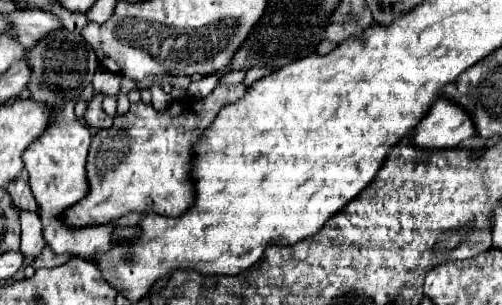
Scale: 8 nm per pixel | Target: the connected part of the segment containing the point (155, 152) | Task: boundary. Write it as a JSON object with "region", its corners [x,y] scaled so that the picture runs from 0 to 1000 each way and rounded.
{"region":[[[432,275],[412,321],[349,328],[321,367],[301,341],[261,341],[257,367],[233,380],[221,420],[189,433],[169,544],[177,630],[165,656],[129,689],[125,728],[137,748],[169,748],[185,734],[217,734],[257,695],[361,708],[384,669],[388,643],[384,603],[373,584],[380,479],[432,387],[436,361],[476,328],[488,302],[492,289],[484,275]]]}

